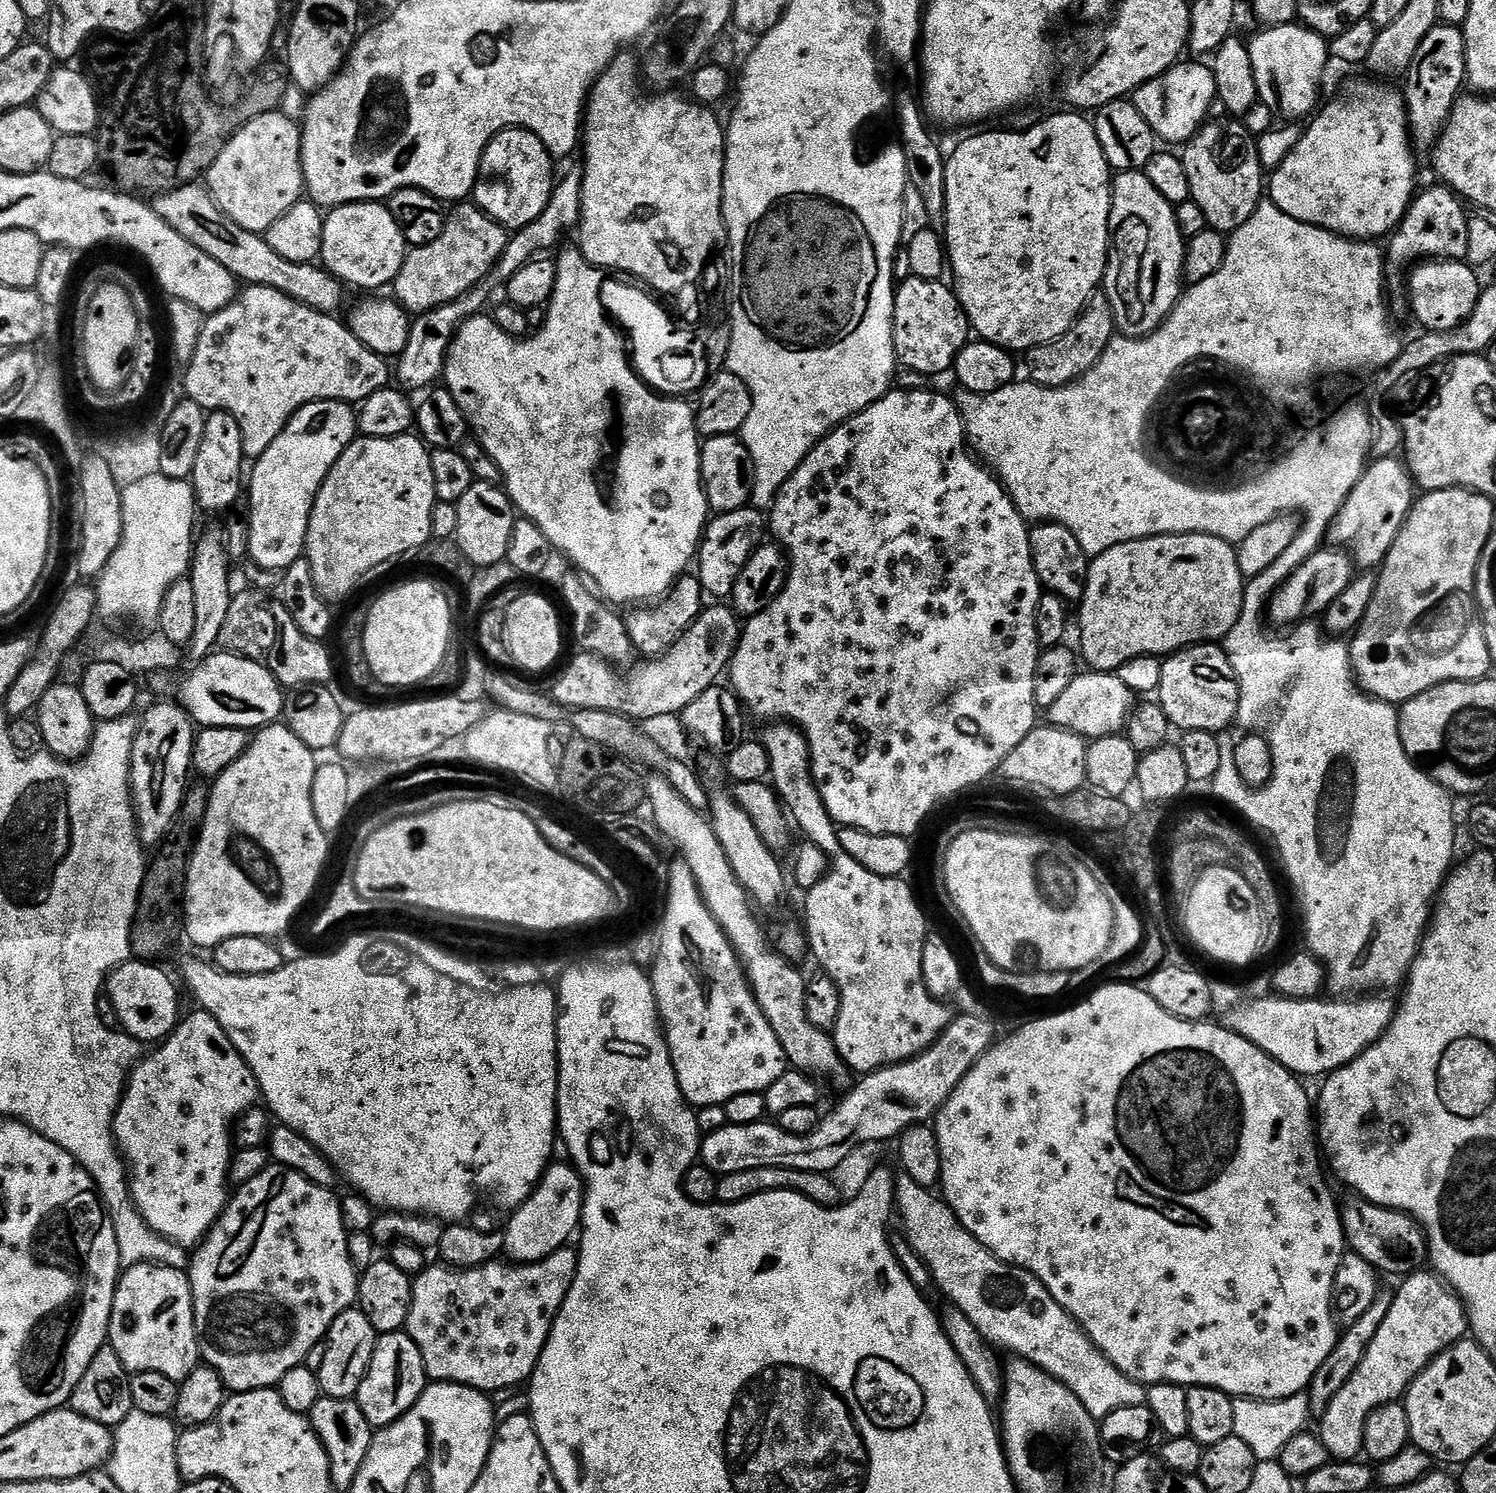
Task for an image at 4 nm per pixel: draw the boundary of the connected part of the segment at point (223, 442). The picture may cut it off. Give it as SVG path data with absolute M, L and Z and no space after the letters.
M208 412L206 431L202 433L202 447L198 450L198 458L190 477L192 489L196 492L196 503L203 511L205 508L208 512L224 512L235 506L239 496L241 499L242 477L246 472L244 463L246 457L242 429L236 419L225 412Z

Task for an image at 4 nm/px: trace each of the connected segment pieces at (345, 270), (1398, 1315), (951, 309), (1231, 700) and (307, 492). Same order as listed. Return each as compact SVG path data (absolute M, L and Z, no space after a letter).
M387 203L341 204L324 217L320 260L328 273L336 276L345 286L353 284L356 288L384 288L388 284L389 287L395 281L398 270L402 270L402 262L409 251L409 245L404 243L402 230L398 230L398 222L394 222L394 214L390 214Z
M1435 1271L1414 1272L1410 1276L1403 1277L1399 1284L1400 1289L1395 1289L1392 1298L1390 1314L1386 1314L1386 1319L1382 1321L1378 1334L1374 1334L1374 1342L1370 1342L1366 1350L1366 1358L1362 1358L1358 1370L1350 1374L1350 1382L1346 1382L1346 1386L1342 1386L1338 1394L1334 1394L1330 1406L1324 1415L1319 1417L1318 1435L1333 1461L1356 1460L1364 1451L1364 1427L1366 1418L1370 1418L1373 1410L1381 1408L1383 1404L1397 1403L1408 1391L1413 1378L1422 1374L1422 1370L1428 1368L1429 1362L1434 1357L1441 1356L1451 1344L1457 1344L1469 1335L1468 1309L1464 1307L1460 1297L1436 1275Z
M912 276L899 281L894 302L892 333L896 359L901 369L919 372L921 377L940 376L956 363L958 354L970 343L968 315L955 291L940 280Z
M1213 642L1211 644L1194 644L1191 648L1186 648L1178 652L1173 652L1162 663L1162 682L1160 683L1160 691L1158 693L1158 703L1162 706L1162 710L1166 714L1169 725L1173 729L1180 728L1181 733L1189 732L1190 730L1206 730L1207 732L1215 732L1217 734L1223 733L1223 728L1228 728L1236 720L1236 715L1241 715L1242 709L1240 707L1240 687L1236 681L1234 674L1234 666L1230 666L1228 655L1223 650L1219 643Z
M319 400L299 408L282 430L282 434L278 434L278 438L270 442L270 446L262 455L255 457L253 464L256 465L253 468L251 465L250 475L246 480L248 556L255 567L280 574L294 562L302 559L305 555L304 543L308 533L308 519L320 487L338 462L338 458L342 458L342 454L357 436L358 412L353 405L346 404L343 400Z

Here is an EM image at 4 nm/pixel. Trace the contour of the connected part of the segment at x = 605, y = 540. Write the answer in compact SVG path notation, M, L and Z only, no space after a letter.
M561 247L554 256L556 289L552 291L552 298L546 305L547 316L543 326L533 331L527 338L517 338L498 330L491 315L479 314L470 317L460 325L456 335L451 339L442 380L450 390L450 394L454 394L454 402L458 402L471 435L478 438L486 454L494 458L502 477L502 487L517 513L523 519L534 522L538 530L542 530L542 534L550 538L553 549L559 555L561 552L577 568L573 568L577 573L587 577L594 585L595 591L607 603L613 606L621 606L620 604L644 606L664 597L697 559L700 542L704 538L704 530L710 519L708 499L700 477L702 437L696 431L696 413L693 405L691 403L688 405L687 399L661 395L653 390L641 379L640 373L630 363L625 341L617 325L603 308L600 291L606 279L605 273L594 267L580 253L579 247L563 248Z

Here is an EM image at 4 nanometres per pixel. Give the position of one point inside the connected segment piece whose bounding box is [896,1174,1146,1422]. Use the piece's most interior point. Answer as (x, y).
(1010, 1308)

